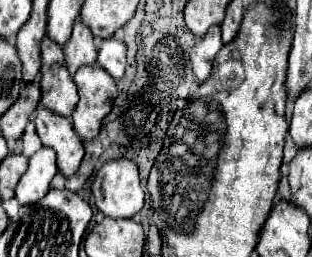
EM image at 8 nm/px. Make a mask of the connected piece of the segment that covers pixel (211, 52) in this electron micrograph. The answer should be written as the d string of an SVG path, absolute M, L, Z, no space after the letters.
M213 26L191 50L191 66L193 72L199 80L199 84L207 82L207 78L211 76L211 68L213 68L213 60L217 56L217 52L223 48L221 42L221 30L219 26Z

